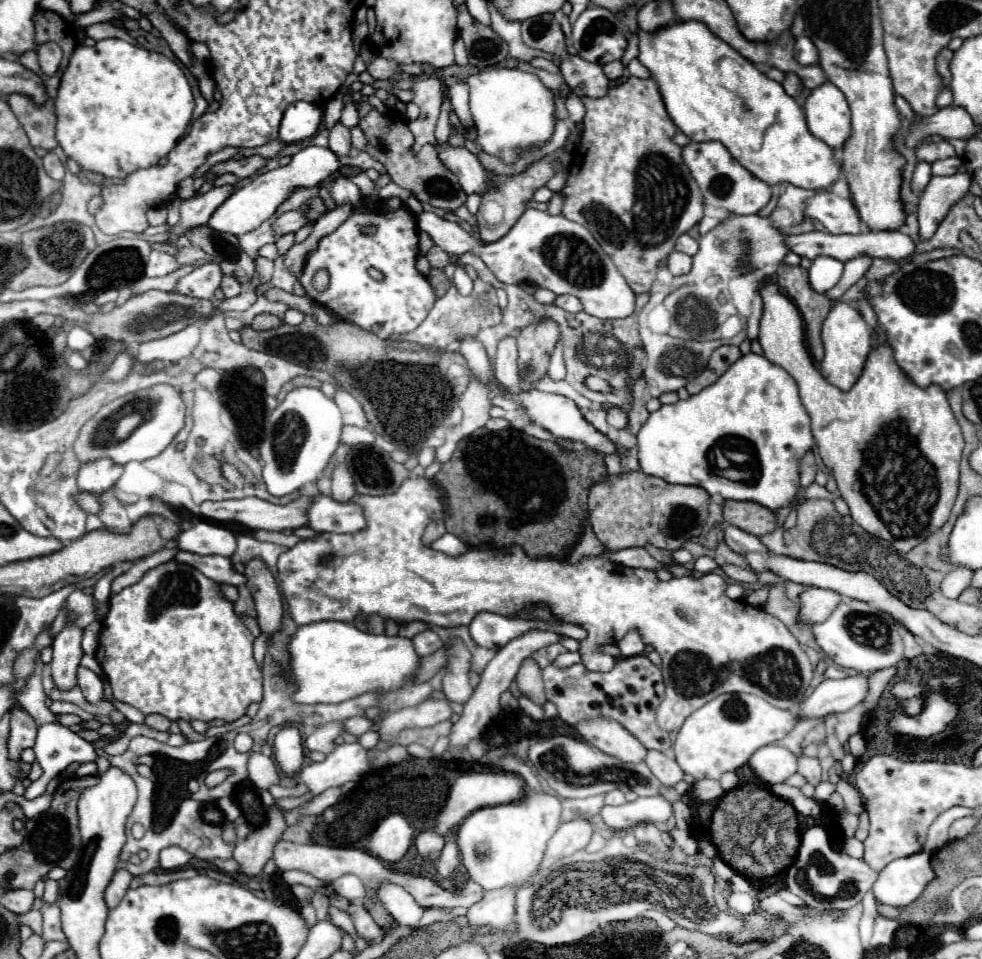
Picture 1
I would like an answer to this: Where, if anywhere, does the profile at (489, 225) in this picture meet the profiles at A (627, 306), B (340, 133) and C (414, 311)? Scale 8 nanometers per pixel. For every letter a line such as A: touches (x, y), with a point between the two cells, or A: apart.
A: touches (504, 234)
B: apart
C: apart

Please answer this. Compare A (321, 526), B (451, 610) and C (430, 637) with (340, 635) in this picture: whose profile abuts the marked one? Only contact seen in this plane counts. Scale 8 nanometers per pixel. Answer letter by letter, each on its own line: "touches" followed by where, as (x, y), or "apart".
A: apart
B: touches (327, 619)
C: touches (415, 649)

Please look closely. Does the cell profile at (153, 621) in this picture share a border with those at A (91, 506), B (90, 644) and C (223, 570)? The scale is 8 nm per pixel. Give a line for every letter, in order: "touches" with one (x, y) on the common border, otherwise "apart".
A: apart
B: touches (98, 638)
C: touches (197, 570)

